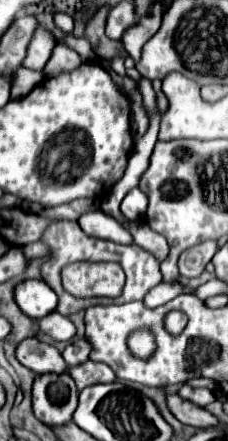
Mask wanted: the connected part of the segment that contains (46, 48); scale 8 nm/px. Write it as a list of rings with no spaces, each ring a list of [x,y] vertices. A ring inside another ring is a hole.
[[[39,26],[31,44],[29,44],[27,58],[25,58],[23,66],[29,68],[29,70],[43,70],[51,52],[53,52],[53,48],[55,48],[53,34],[45,26]]]

